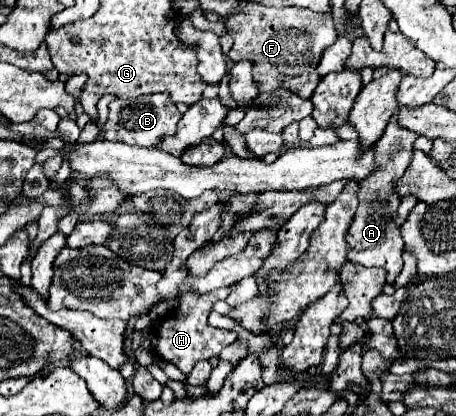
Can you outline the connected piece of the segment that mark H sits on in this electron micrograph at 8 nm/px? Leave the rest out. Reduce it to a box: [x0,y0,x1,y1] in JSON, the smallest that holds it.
[157,288,237,376]

